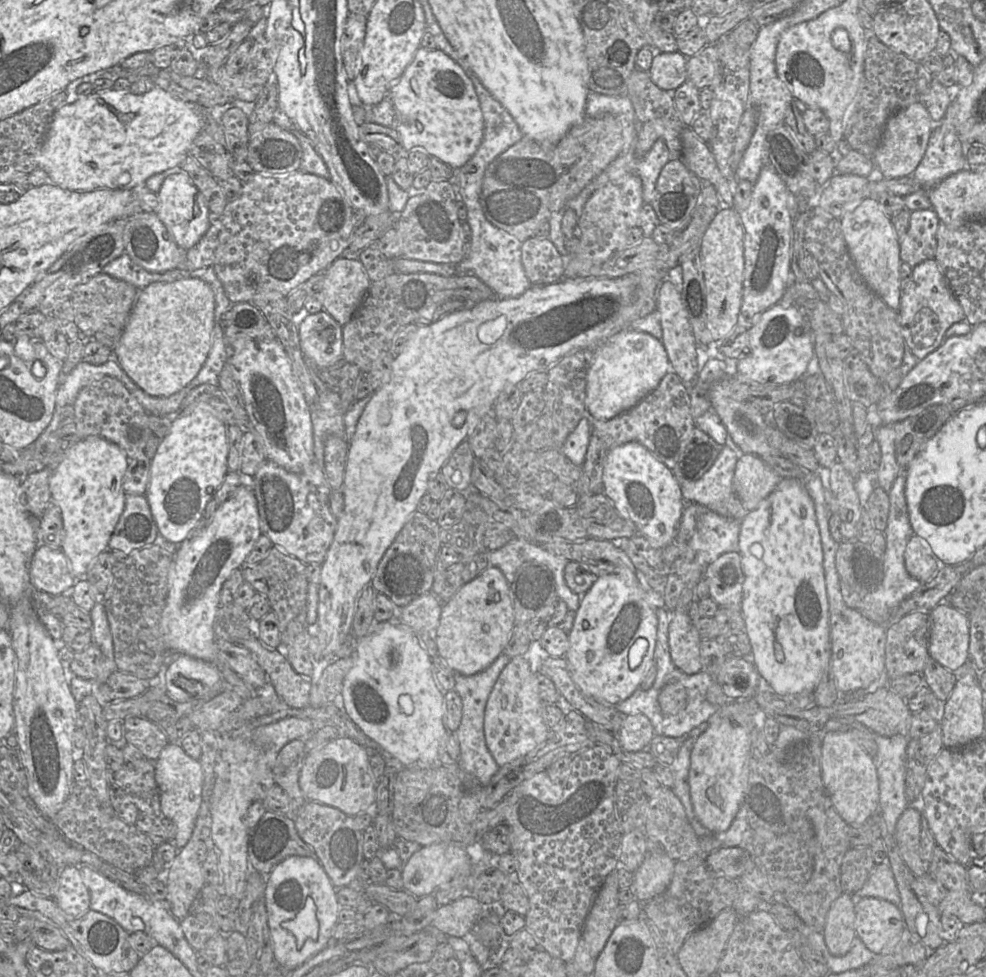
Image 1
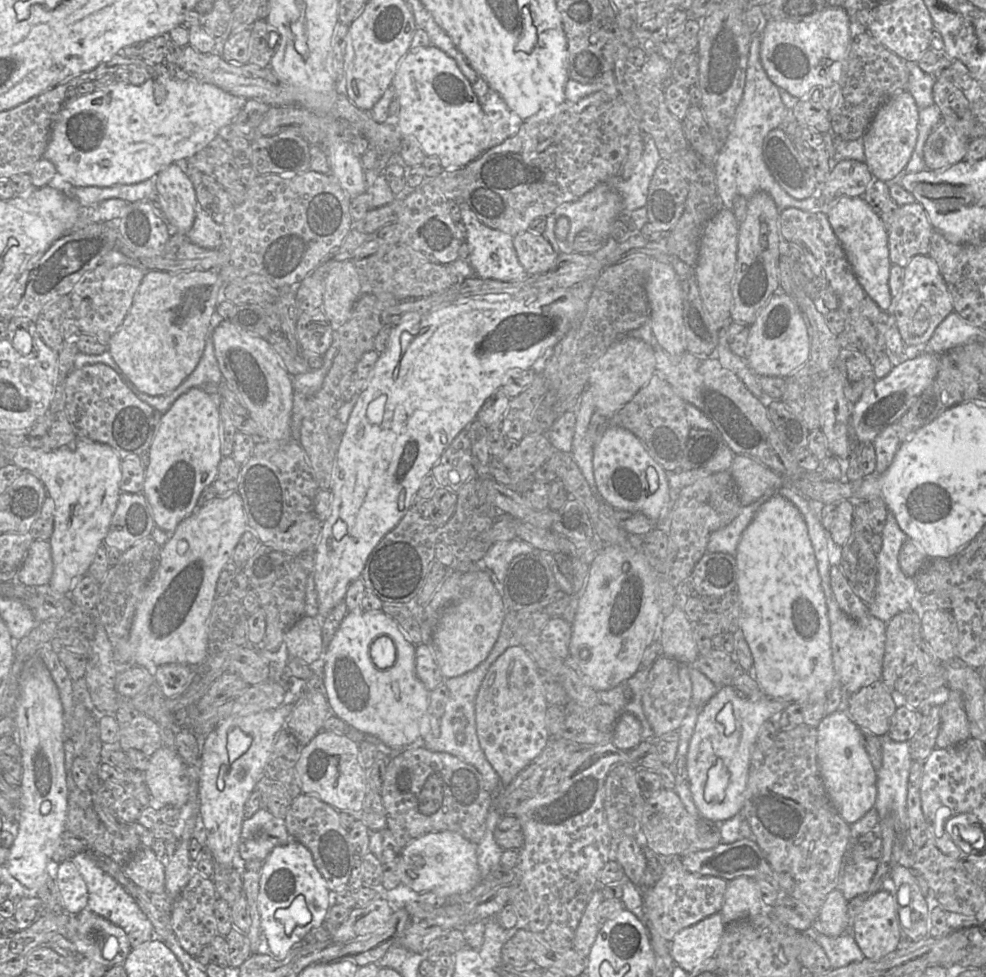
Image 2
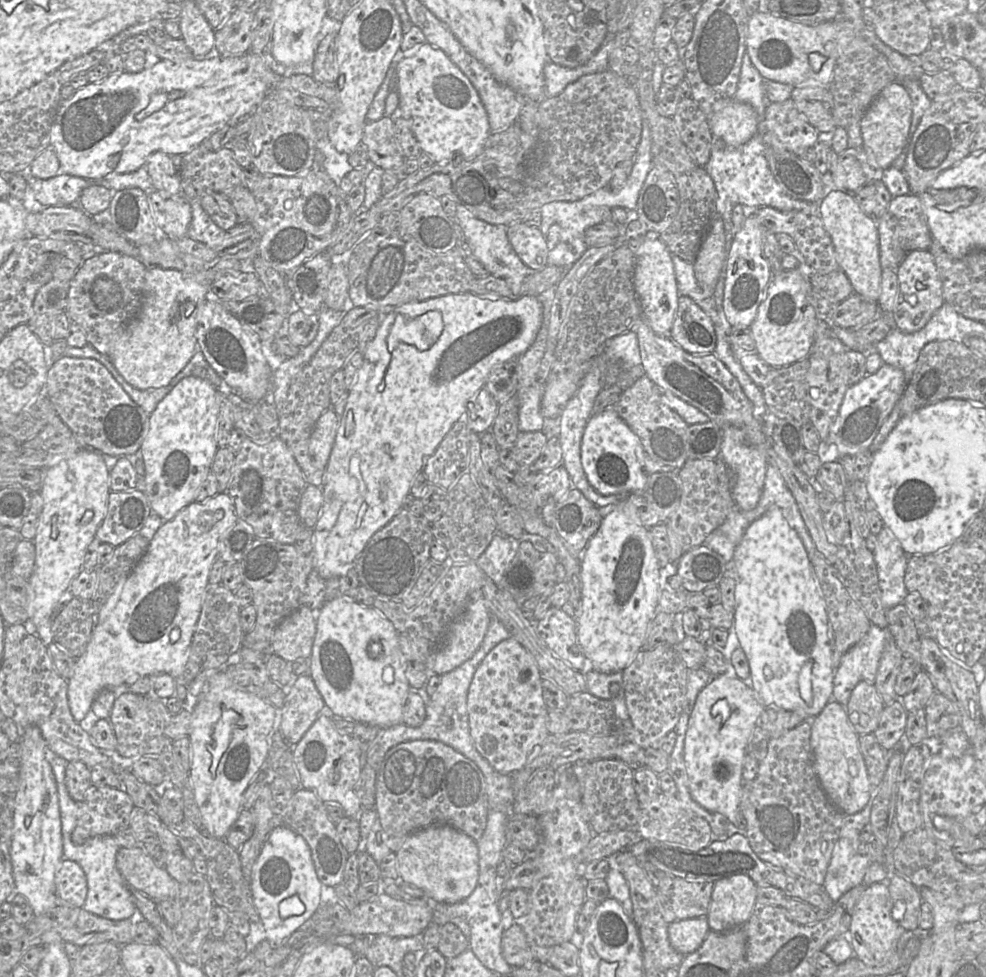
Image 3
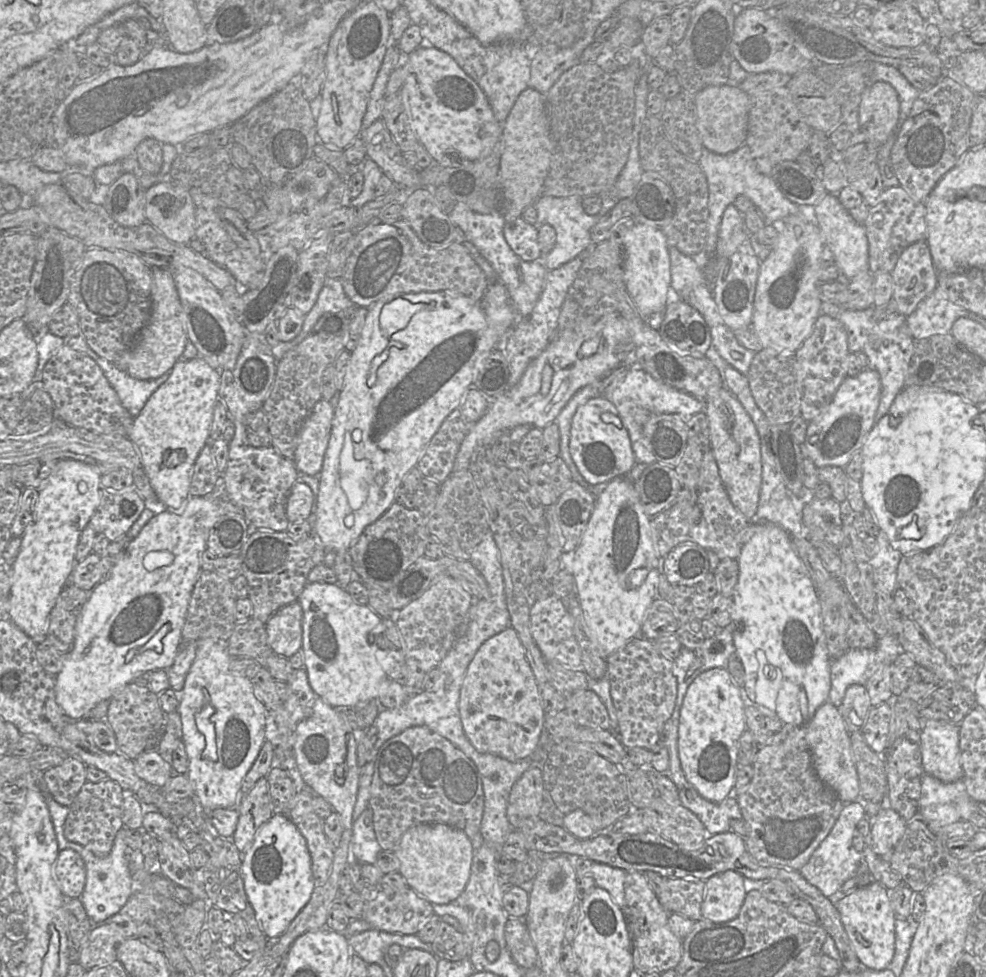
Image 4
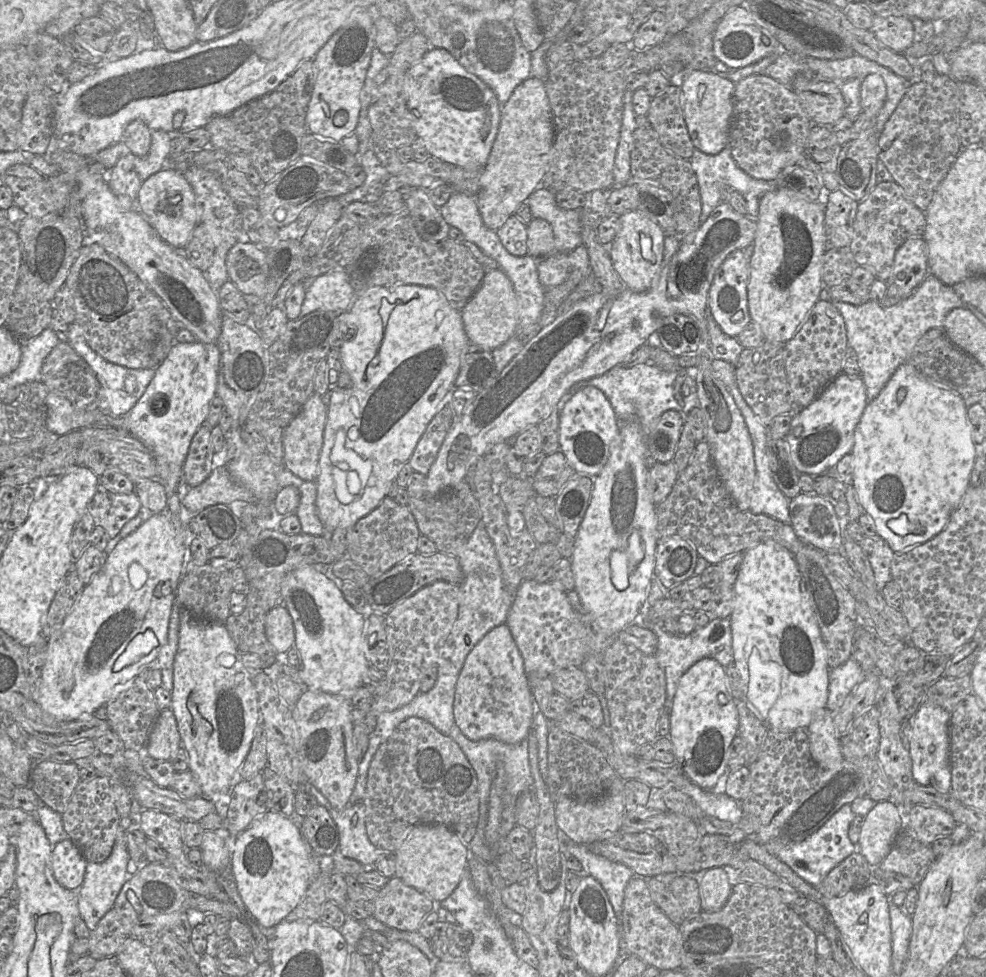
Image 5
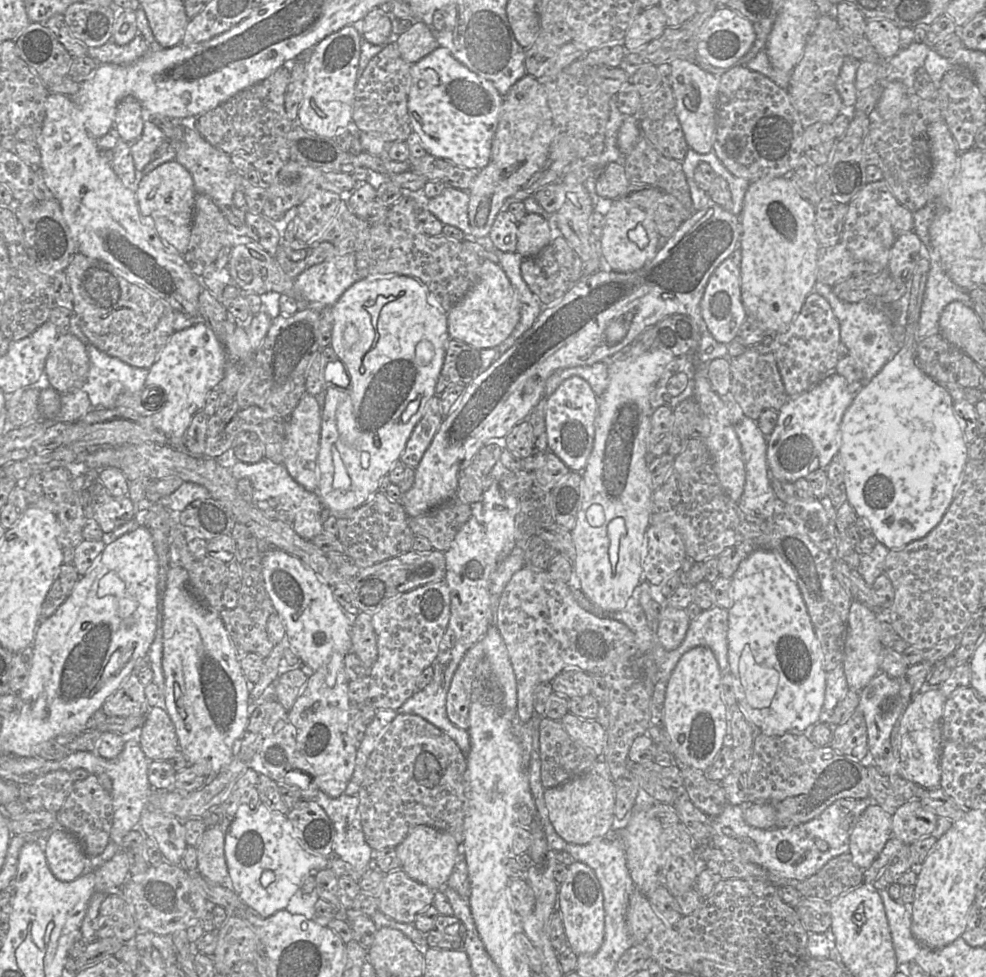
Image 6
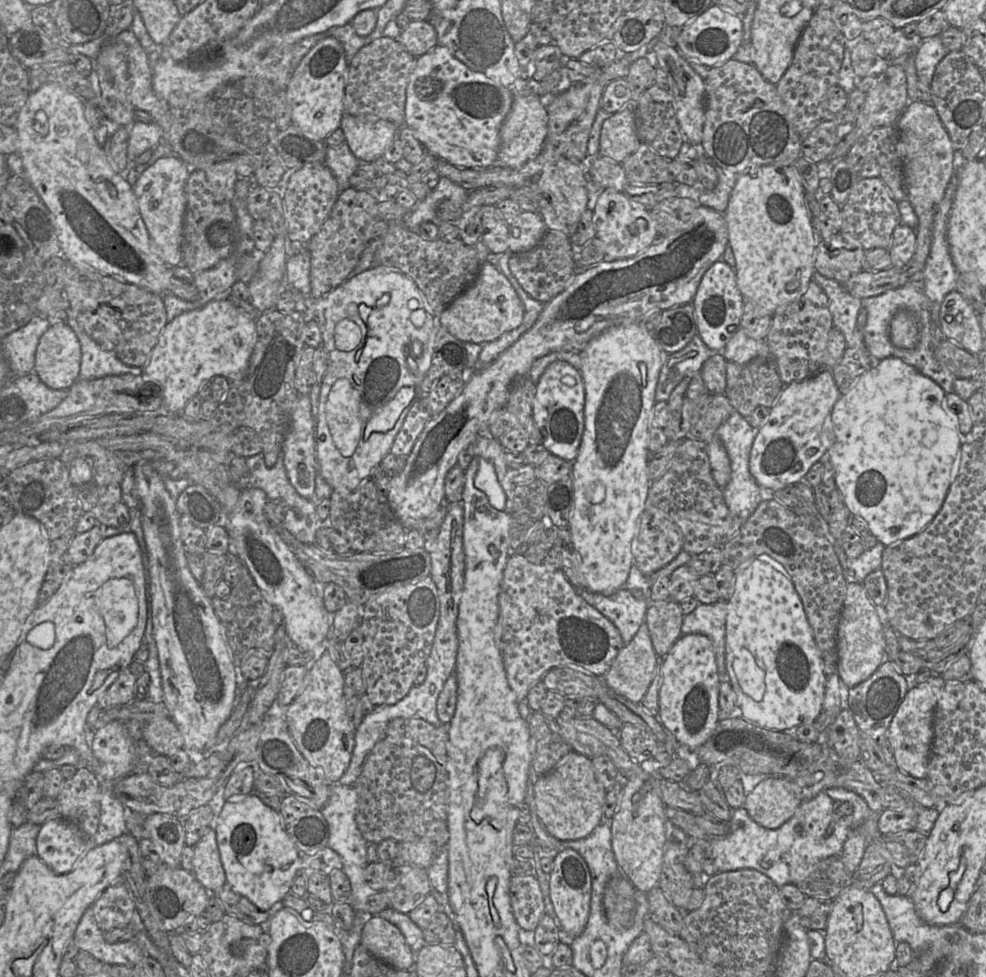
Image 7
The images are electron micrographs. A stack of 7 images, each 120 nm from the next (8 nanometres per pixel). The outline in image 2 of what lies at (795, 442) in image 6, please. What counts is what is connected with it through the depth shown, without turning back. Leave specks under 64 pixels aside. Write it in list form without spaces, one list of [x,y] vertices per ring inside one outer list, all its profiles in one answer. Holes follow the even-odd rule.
[[[920,354],[894,366],[890,373],[877,379],[857,402],[851,405],[850,426],[863,444],[874,441],[886,427],[896,423],[931,385],[939,368],[942,354]]]

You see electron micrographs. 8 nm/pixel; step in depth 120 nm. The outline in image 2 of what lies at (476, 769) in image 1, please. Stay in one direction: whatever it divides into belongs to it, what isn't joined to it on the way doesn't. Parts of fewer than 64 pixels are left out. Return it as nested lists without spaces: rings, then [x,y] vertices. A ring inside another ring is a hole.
[[[503,627],[501,630],[501,633],[495,642],[492,650],[490,651],[488,657],[479,664],[476,668],[473,670],[454,678],[449,678],[445,680],[445,685],[449,690],[449,700],[446,704],[445,711],[443,715],[439,718],[439,724],[440,724],[440,735],[439,737],[430,743],[425,743],[424,739],[422,737],[419,737],[414,743],[407,746],[406,748],[420,748],[420,747],[426,747],[429,750],[432,751],[440,751],[440,752],[446,752],[449,754],[452,754],[459,759],[463,760],[466,763],[469,763],[473,765],[482,775],[484,782],[486,784],[486,789],[493,795],[494,793],[501,793],[503,786],[501,785],[500,779],[496,771],[493,769],[487,758],[485,757],[485,754],[479,744],[479,740],[477,737],[477,731],[476,731],[476,716],[475,716],[475,703],[476,703],[476,697],[479,691],[479,688],[481,686],[481,683],[487,674],[487,671],[489,670],[492,663],[509,647],[513,645],[518,645],[512,637],[506,637],[503,633]]]

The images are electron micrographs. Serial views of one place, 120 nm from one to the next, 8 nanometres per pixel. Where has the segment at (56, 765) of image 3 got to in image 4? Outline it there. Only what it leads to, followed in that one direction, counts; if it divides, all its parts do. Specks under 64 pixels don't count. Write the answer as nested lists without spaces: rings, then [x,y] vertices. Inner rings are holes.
[[[36,772],[34,775],[24,775],[13,784],[24,786],[27,789],[37,788],[48,806],[59,851],[64,849],[73,849],[83,859],[86,868],[86,883],[83,893],[79,899],[89,919],[94,924],[101,924],[122,909],[135,889],[135,882],[133,882],[130,870],[130,852],[125,843],[126,827],[124,826],[117,832],[110,853],[102,858],[95,856],[93,852],[82,845],[68,841],[64,835],[64,824],[69,813],[69,807],[63,806],[54,800],[47,789],[43,775],[44,772]]]

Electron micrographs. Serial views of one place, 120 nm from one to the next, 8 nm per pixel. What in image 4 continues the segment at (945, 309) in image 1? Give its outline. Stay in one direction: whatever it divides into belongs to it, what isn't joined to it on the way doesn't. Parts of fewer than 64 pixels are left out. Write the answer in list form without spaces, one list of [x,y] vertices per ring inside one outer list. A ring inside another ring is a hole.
[[[925,241],[908,246],[891,272],[896,313],[910,315],[938,285],[938,274]]]

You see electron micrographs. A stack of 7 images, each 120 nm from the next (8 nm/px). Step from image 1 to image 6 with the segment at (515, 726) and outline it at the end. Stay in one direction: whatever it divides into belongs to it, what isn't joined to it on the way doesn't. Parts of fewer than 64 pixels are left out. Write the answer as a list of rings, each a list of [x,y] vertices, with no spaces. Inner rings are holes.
[[[495,625],[463,656],[451,681],[447,694],[446,711],[450,721],[468,731],[469,710],[472,702],[490,703],[500,707],[503,714],[516,717],[517,682],[506,645]]]

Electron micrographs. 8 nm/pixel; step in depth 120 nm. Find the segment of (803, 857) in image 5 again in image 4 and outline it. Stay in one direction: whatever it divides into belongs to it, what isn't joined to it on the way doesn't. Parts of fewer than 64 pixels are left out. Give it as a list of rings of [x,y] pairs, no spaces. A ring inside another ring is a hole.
[[[862,801],[846,803],[828,836],[813,852],[809,861],[799,870],[800,874],[830,898],[847,882],[858,875],[858,868],[864,860],[852,844],[857,823],[865,817]]]

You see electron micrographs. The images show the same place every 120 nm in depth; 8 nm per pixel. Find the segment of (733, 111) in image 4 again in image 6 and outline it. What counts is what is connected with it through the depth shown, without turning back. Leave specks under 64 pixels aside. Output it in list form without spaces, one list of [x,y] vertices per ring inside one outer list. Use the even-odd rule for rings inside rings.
[[[676,59],[671,63],[671,83],[676,114],[689,148],[699,154],[712,152],[715,140],[715,116],[719,77],[703,70],[694,60]]]

